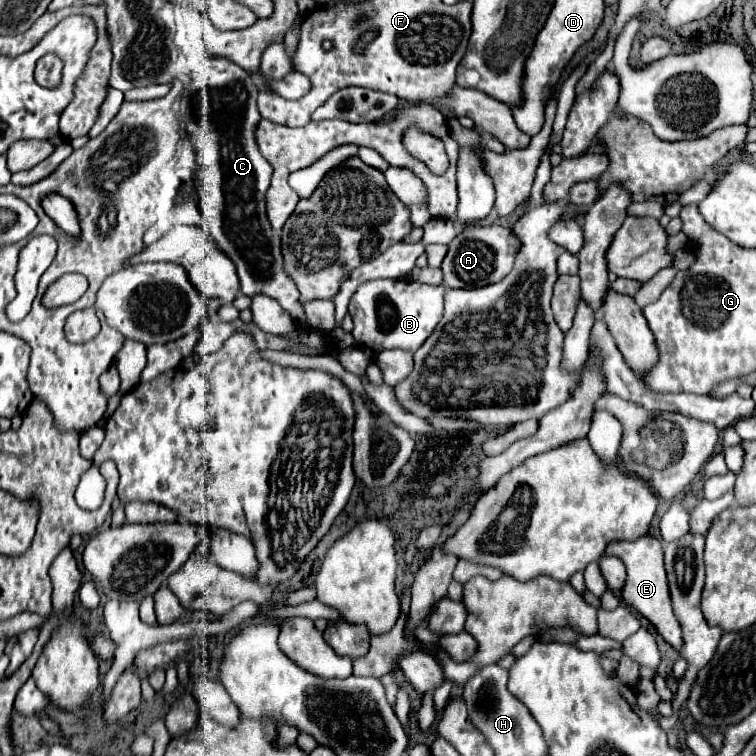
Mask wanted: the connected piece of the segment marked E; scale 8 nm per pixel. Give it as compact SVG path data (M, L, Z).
M643 534L643 538L637 538L635 542L611 542L605 550L607 556L617 556L623 560L627 568L627 578L625 586L621 590L621 596L625 604L633 606L639 614L643 614L647 620L651 620L657 628L657 632L673 646L681 648L681 626L673 614L671 600L669 600L669 586L667 586L667 576L663 568L663 548L661 540L657 540L651 534Z

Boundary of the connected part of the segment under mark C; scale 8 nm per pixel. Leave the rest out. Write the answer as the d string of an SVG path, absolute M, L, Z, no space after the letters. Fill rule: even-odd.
M211 58L205 66L205 76L193 78L185 86L183 102L187 110L179 110L179 114L199 160L197 196L203 228L237 266L245 296L271 296L279 300L297 324L305 324L299 292L283 270L281 240L273 236L265 214L265 192L273 170L257 146L255 130L261 116L257 112L257 88L249 72L227 58ZM189 112L193 120L189 120Z

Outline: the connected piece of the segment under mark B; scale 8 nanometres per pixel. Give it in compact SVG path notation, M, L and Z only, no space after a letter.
M379 278L363 282L349 302L355 348L361 348L371 356L387 348L403 348L415 352L443 318L443 294L445 286L419 284L411 280Z

